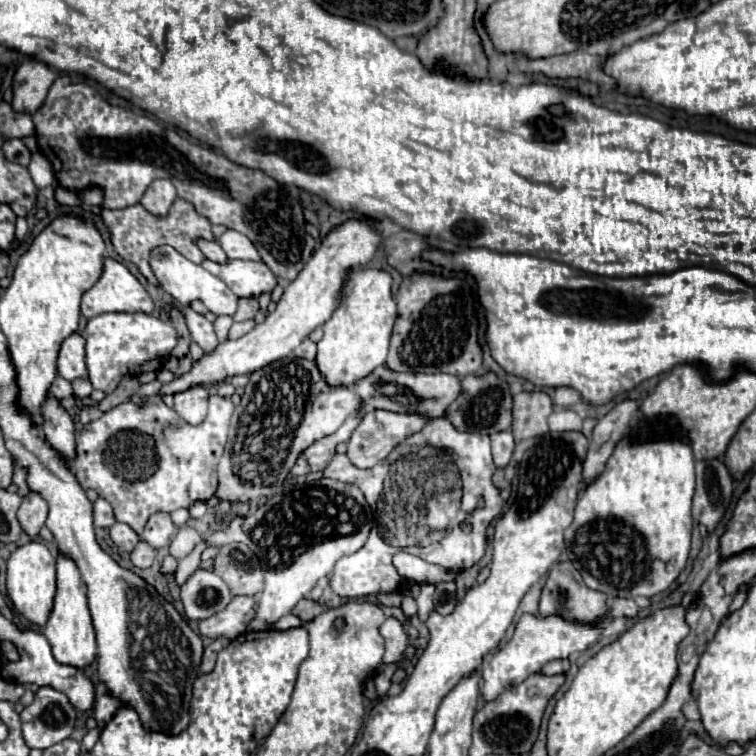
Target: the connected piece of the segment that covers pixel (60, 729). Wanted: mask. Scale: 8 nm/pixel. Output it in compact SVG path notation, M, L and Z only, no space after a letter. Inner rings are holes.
M40 686L34 694L34 702L22 710L20 720L26 744L44 750L70 738L76 710L62 692L50 686Z

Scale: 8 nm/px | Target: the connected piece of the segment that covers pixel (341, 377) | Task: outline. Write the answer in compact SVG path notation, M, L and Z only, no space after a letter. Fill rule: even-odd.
M366 268L350 272L342 290L342 302L322 326L324 336L318 342L316 366L328 386L352 386L386 362L388 342L396 320L396 302L390 286L392 278L388 272Z

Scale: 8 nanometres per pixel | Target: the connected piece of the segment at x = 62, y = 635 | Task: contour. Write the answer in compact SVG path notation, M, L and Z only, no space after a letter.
M62 552L56 558L56 582L58 582L58 588L56 588L54 608L44 626L44 636L48 638L52 646L52 654L58 662L86 668L88 664L92 664L96 656L96 638L94 638L94 626L92 626L90 610L88 610L86 584L80 578L80 570L76 562Z

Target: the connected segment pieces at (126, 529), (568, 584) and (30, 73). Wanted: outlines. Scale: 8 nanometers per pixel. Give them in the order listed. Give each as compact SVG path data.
M116 522L110 528L110 538L122 552L132 552L134 546L140 542L140 536L128 524L122 524L122 522Z
M560 562L558 568L550 570L540 596L540 616L562 616L568 622L596 626L602 618L608 616L608 610L610 606L606 594L598 590L590 590L570 562Z
M28 56L18 66L14 76L14 100L12 100L14 110L34 114L46 100L46 94L56 78L58 78L56 70Z

